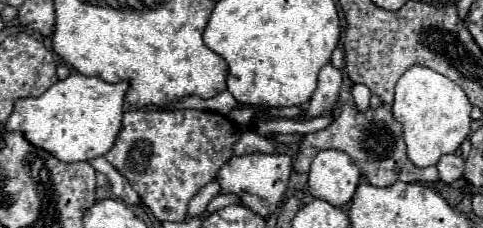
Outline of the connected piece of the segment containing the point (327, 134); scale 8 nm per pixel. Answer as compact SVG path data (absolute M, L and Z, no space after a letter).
M343 105L339 115L333 119L333 123L317 133L309 133L303 137L299 143L299 151L295 155L295 171L297 173L307 173L313 157L321 149L339 149L345 151L355 165L361 169L361 177L377 187L387 187L395 181L405 181L405 183L423 183L423 181L437 181L437 169L425 167L419 169L415 167L409 157L407 157L407 147L403 141L403 125L395 121L391 107L389 105L379 105L379 107L369 107L365 113L359 111L353 105Z

